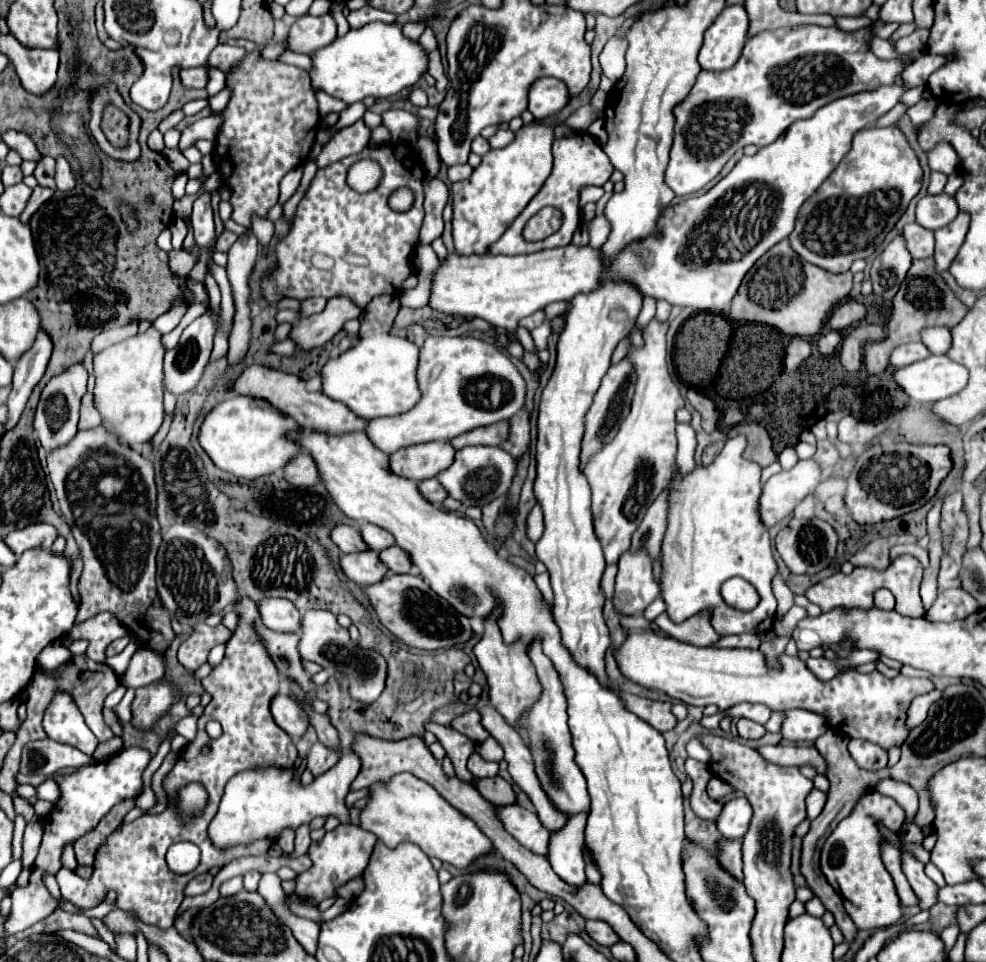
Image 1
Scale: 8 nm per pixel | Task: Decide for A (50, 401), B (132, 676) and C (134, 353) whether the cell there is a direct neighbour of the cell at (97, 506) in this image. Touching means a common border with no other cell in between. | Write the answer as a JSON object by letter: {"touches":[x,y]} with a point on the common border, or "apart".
{"A":{"touches":[66,445]},"B":{"touches":[151,648]},"C":{"touches":[116,439]}}

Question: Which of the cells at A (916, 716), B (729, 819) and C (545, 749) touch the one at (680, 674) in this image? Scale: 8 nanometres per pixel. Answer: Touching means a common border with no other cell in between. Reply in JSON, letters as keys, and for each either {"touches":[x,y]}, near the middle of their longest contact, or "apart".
{"A":{"touches":[906,713]},"B":"apart","C":"apart"}

